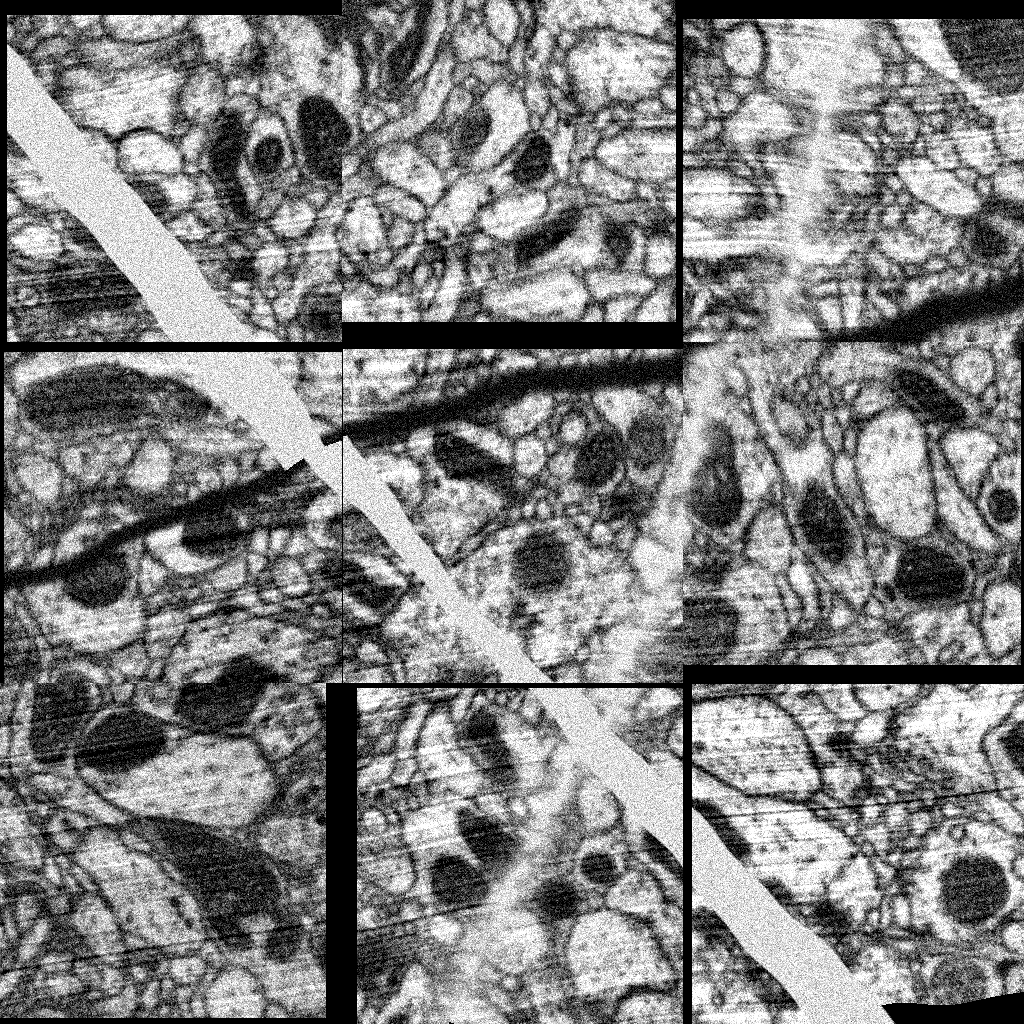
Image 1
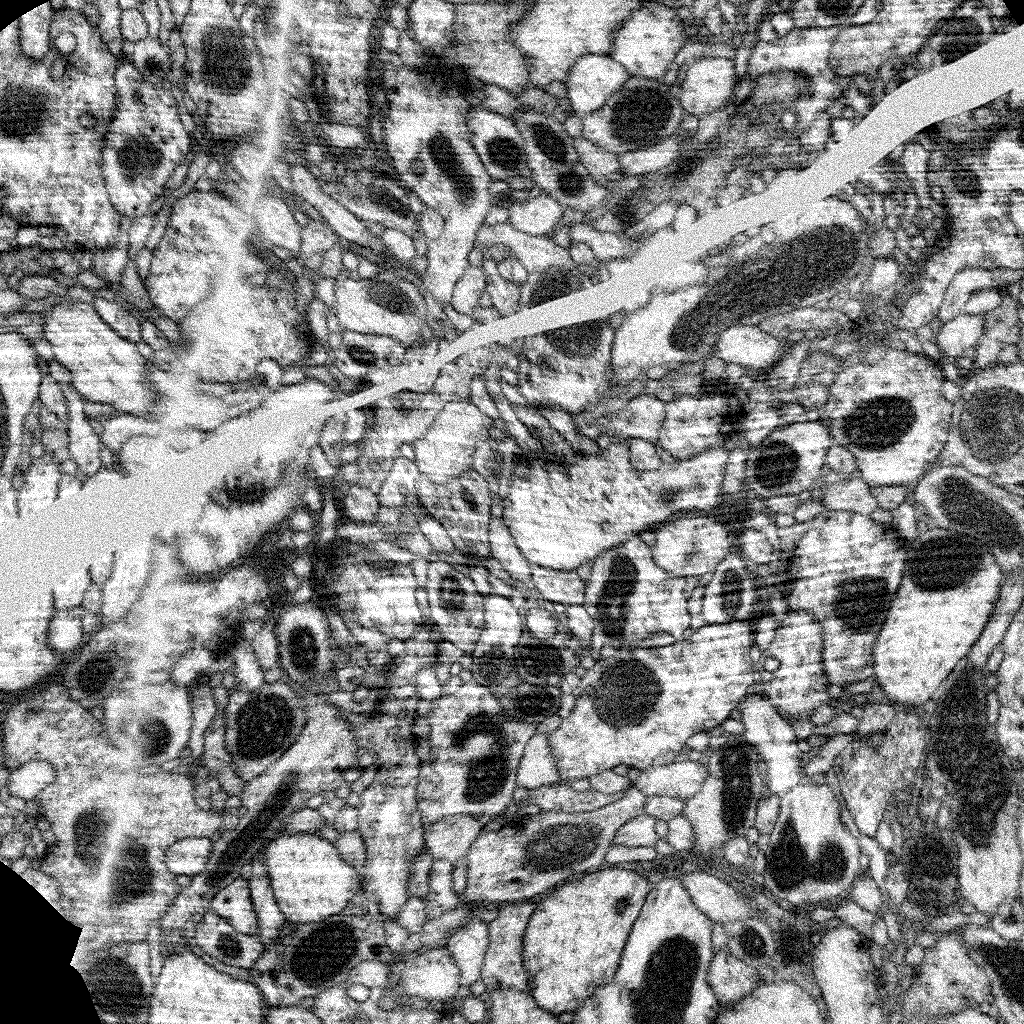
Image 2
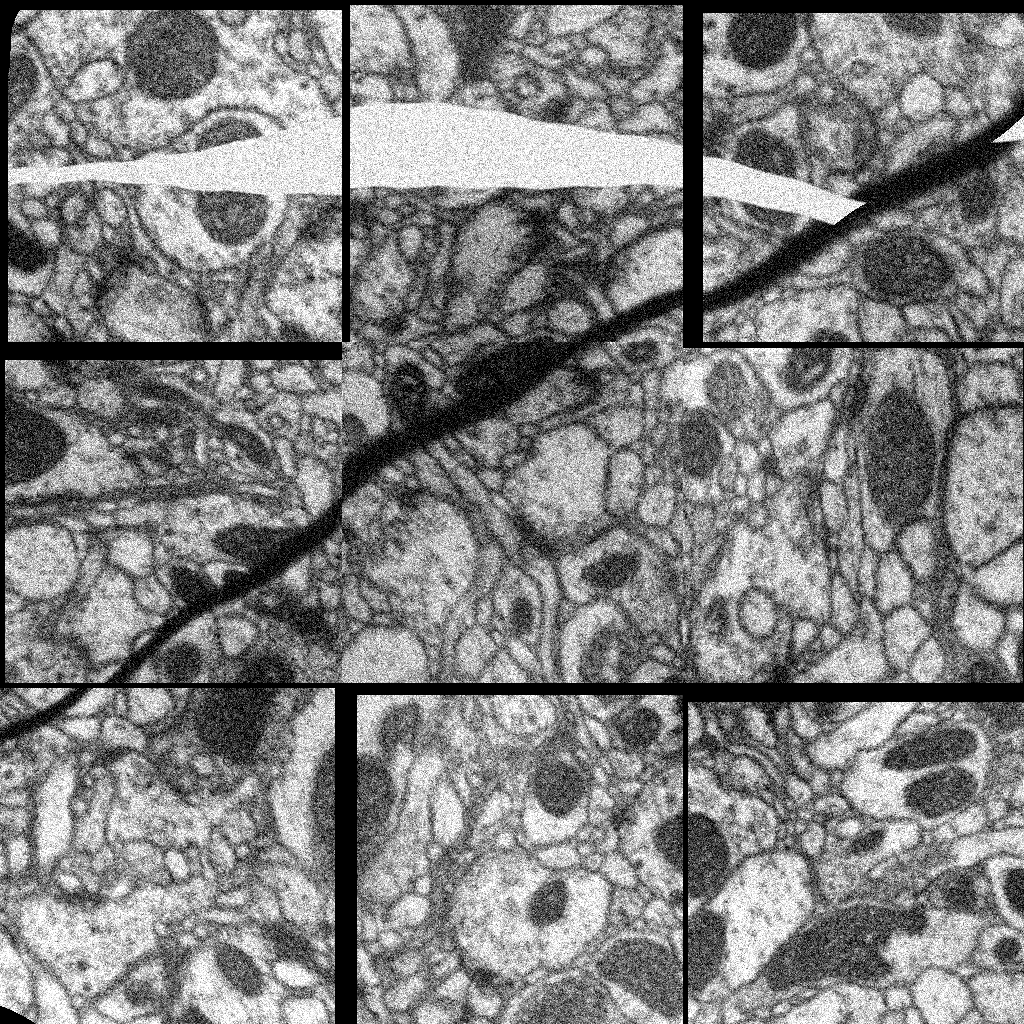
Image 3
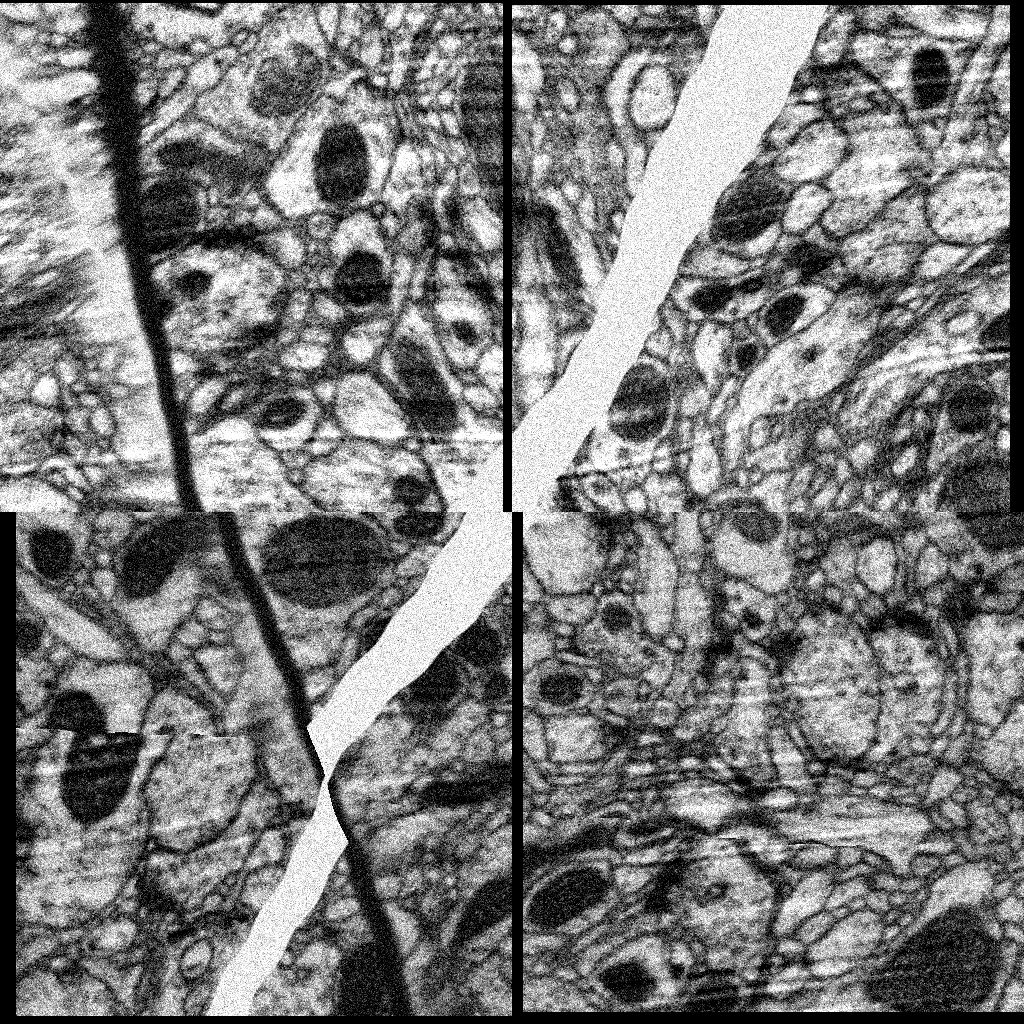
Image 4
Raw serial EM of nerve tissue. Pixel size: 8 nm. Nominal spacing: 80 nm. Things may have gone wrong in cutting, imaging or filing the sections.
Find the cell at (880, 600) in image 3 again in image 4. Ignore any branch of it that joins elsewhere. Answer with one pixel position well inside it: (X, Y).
(221, 665)

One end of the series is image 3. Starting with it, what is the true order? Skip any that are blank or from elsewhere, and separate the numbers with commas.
3, 1, 2, 4

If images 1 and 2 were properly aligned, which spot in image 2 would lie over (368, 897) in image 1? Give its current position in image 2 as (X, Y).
(897, 814)

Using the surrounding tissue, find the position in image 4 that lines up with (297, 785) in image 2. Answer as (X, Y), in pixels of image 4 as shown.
(483, 902)

